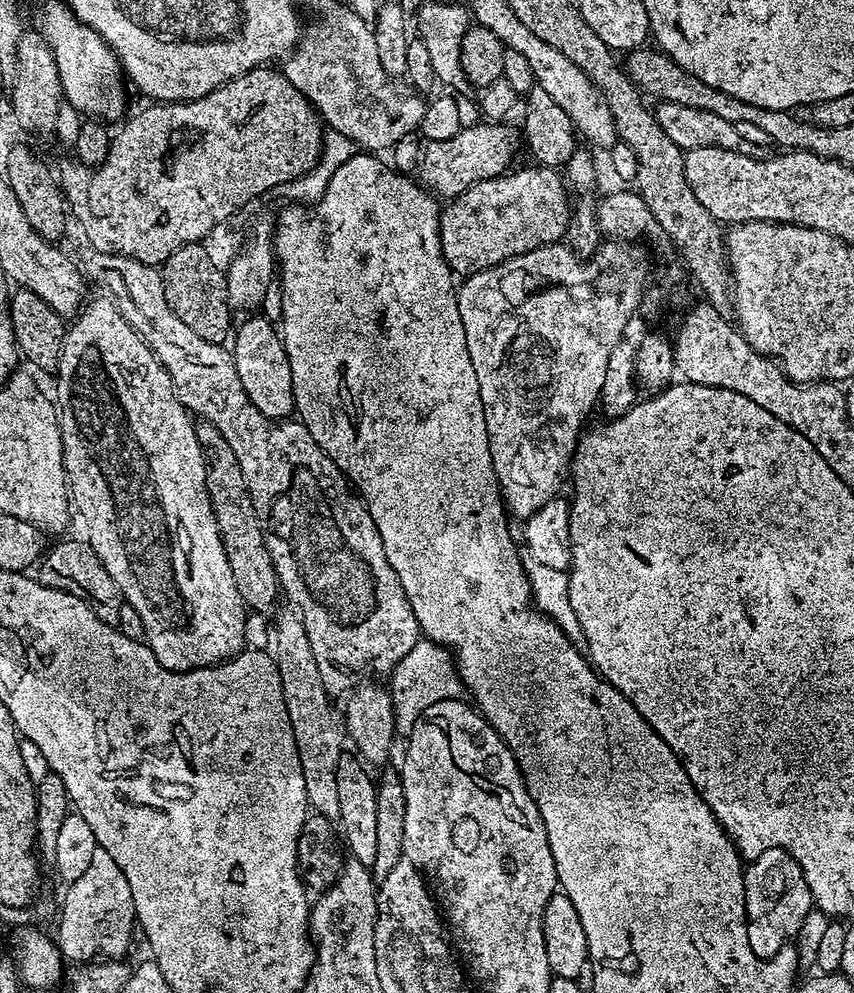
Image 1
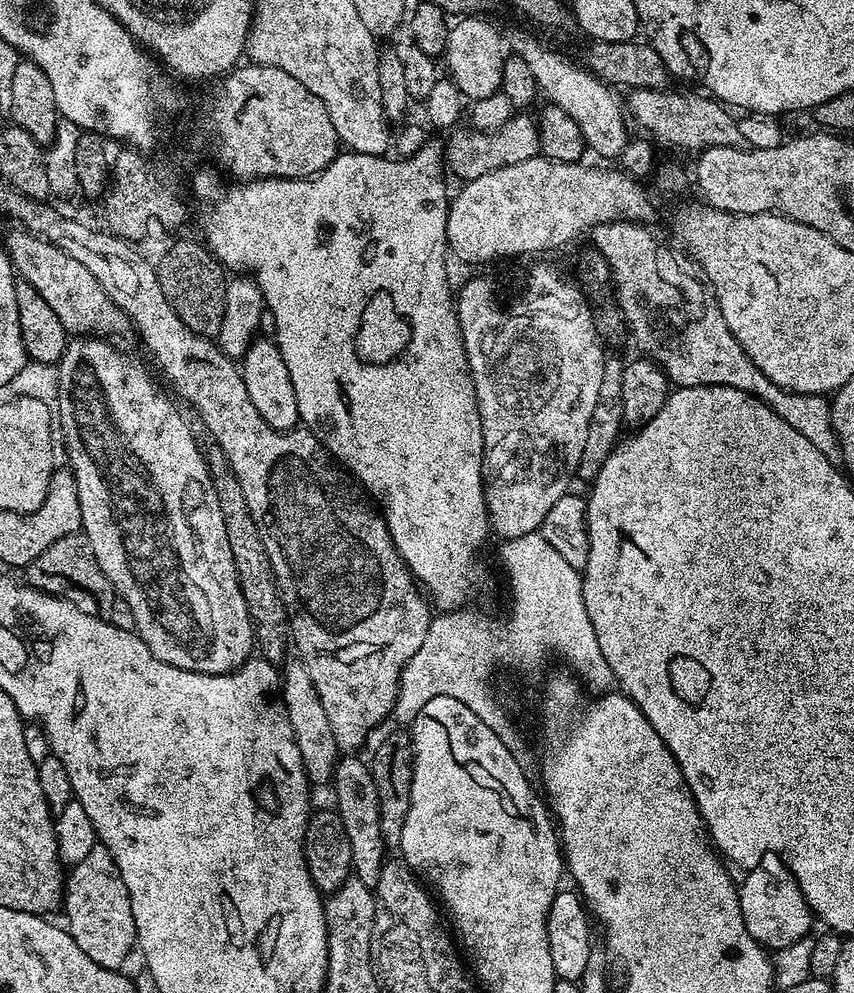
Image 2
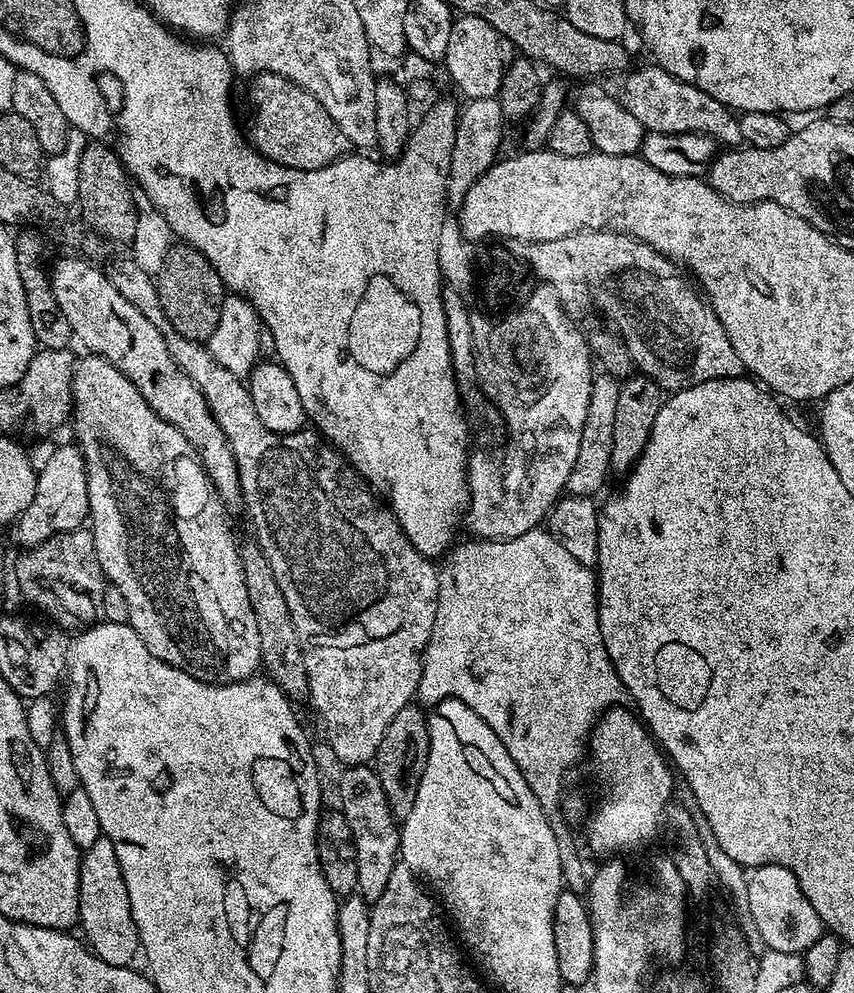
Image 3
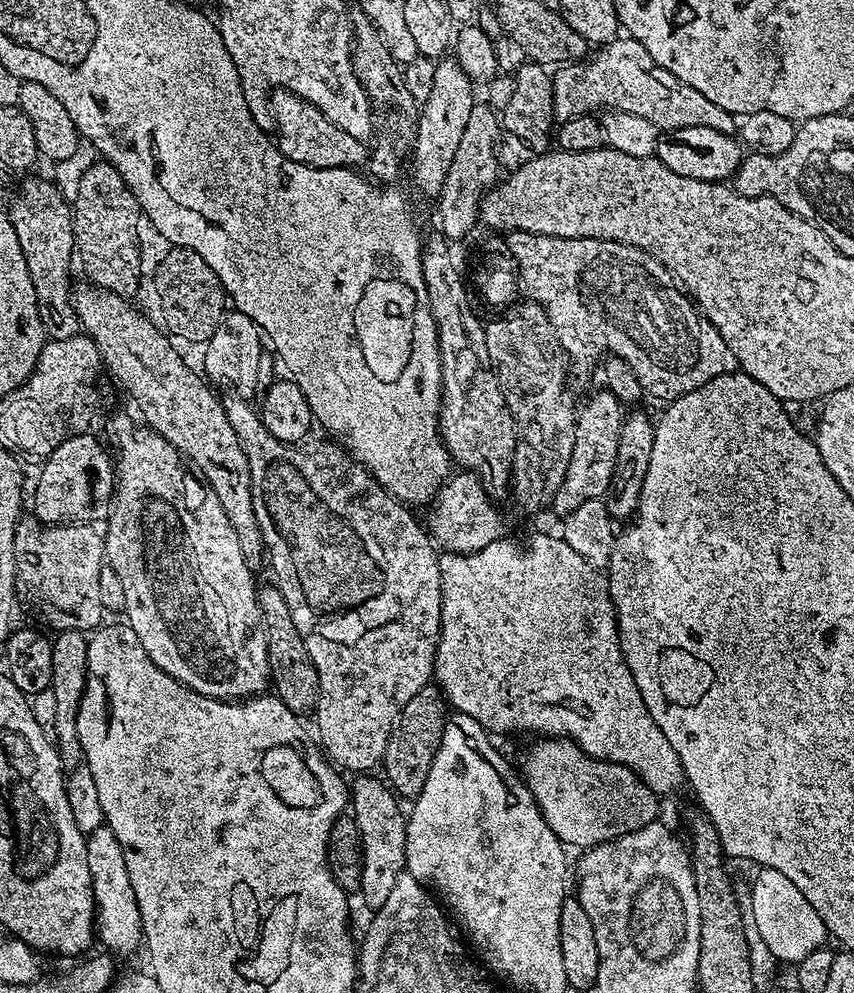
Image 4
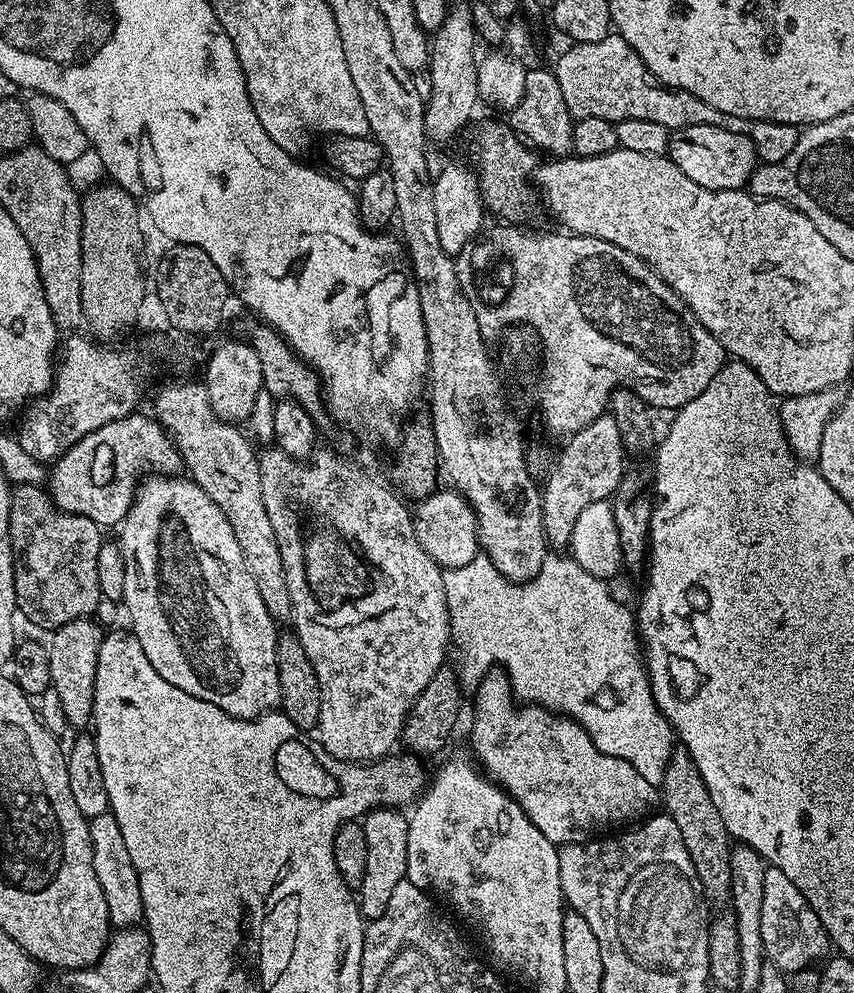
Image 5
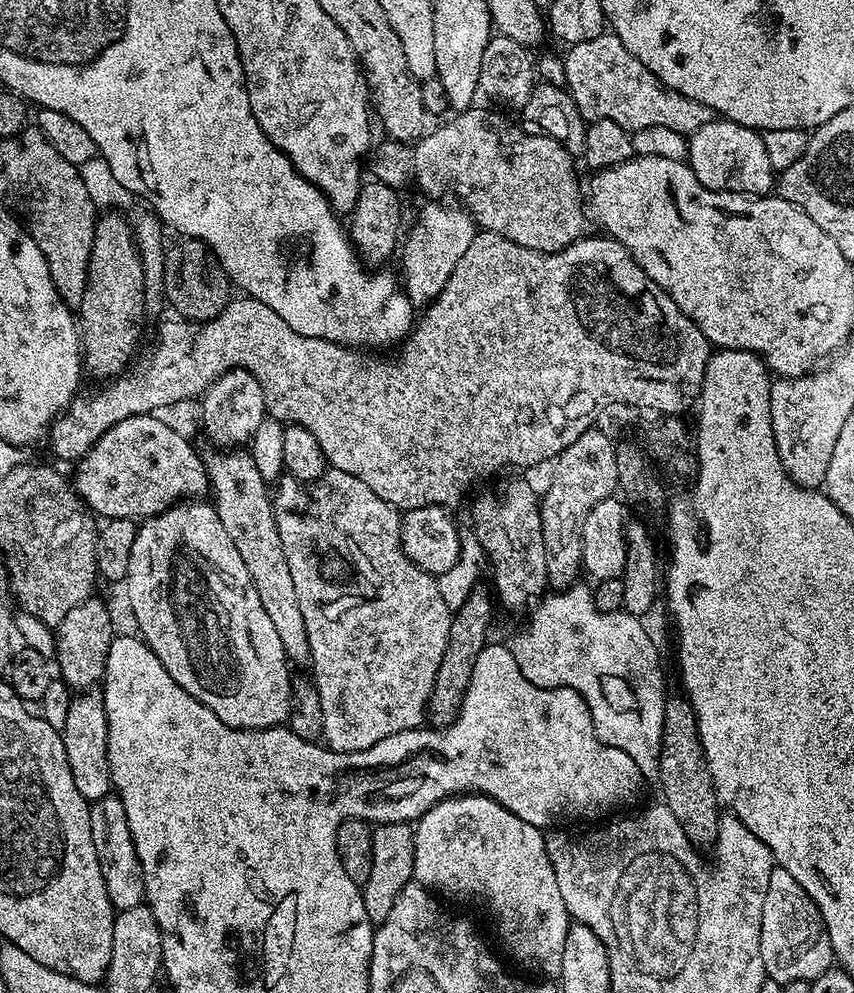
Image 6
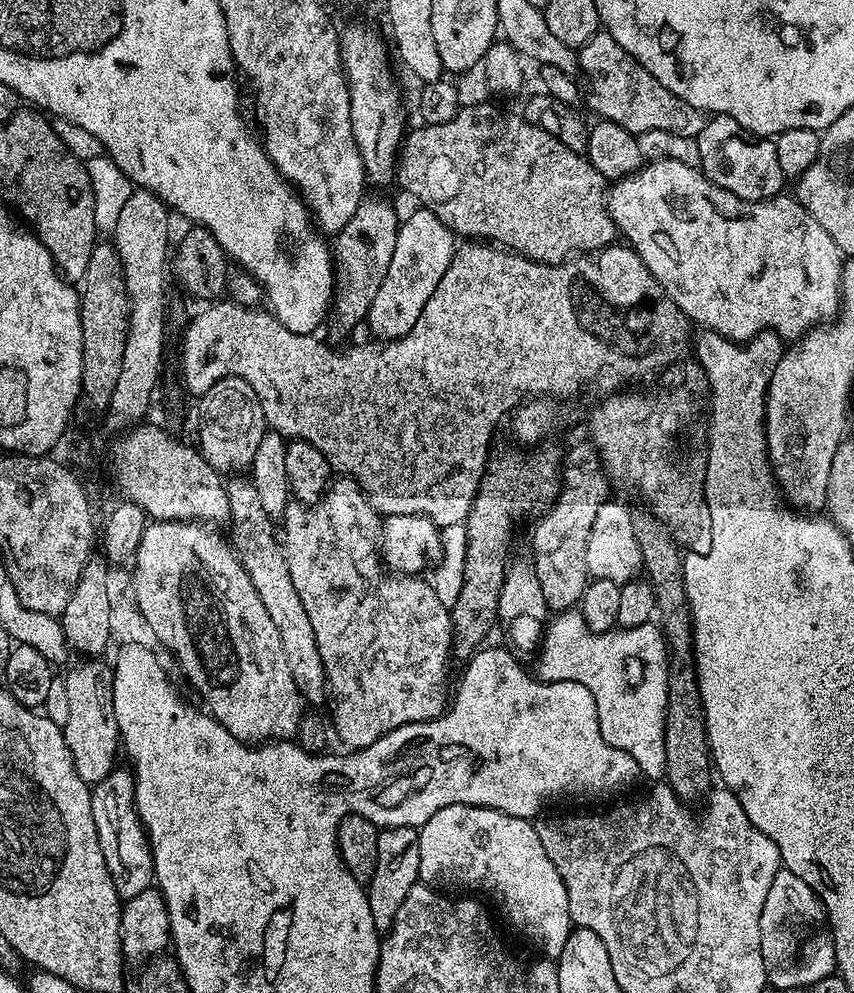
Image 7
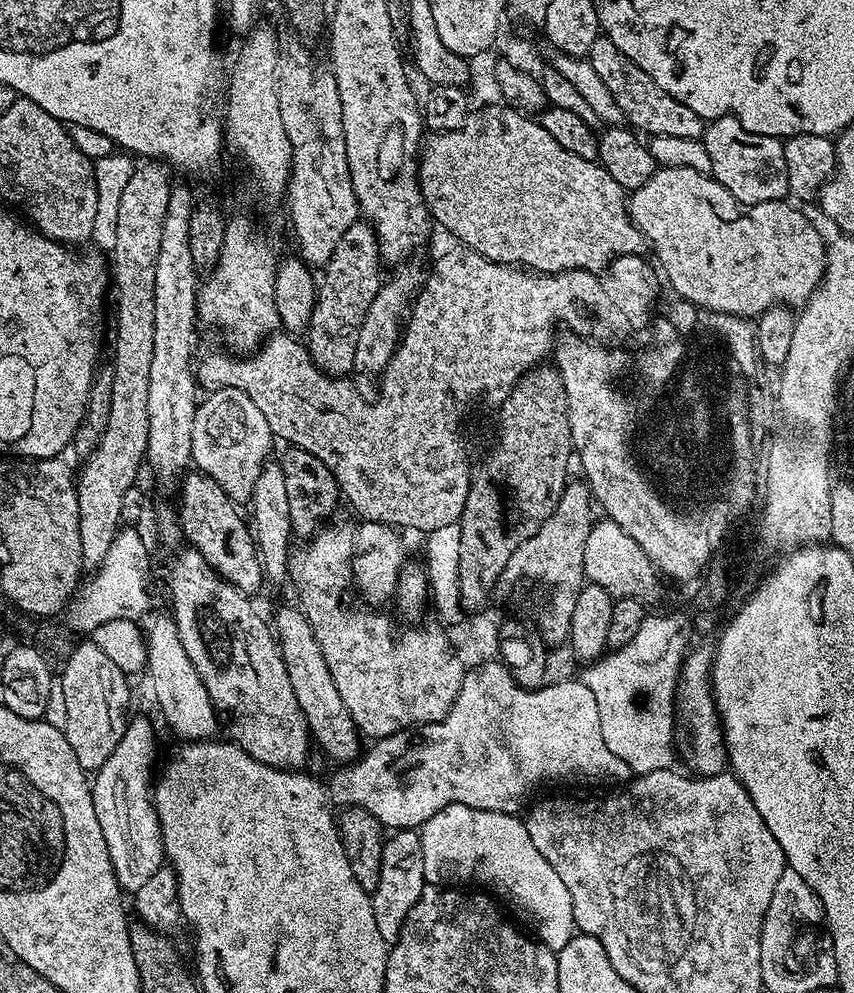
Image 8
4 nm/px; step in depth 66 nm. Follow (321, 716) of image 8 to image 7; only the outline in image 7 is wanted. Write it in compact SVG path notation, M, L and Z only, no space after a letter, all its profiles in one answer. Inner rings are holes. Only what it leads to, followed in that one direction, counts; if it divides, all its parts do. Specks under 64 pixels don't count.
M232 478L227 481L230 514L228 520L232 524L230 544L240 565L246 570L254 590L258 590L258 598L262 598L262 606L266 606L266 614L274 621L278 629L278 638L282 638L282 650L286 653L286 662L290 665L290 674L294 678L294 686L298 686L301 697L312 704L325 703L326 681L322 654L318 654L318 642L314 642L314 626L310 626L310 614L306 614L306 606L302 606L302 598L298 598L298 590L294 590L294 581L290 579L290 570L286 566L286 558L281 541L272 533L273 519L262 510L261 499L251 479Z

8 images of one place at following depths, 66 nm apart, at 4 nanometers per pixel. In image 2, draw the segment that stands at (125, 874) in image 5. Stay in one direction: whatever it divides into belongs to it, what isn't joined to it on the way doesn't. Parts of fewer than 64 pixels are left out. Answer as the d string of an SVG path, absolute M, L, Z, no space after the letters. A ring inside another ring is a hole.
M97 842L90 854L67 873L62 901L62 912L68 915L66 927L74 942L78 942L78 950L82 950L86 958L98 962L98 966L123 969L132 948L134 952L137 947L131 897L110 850L102 843Z

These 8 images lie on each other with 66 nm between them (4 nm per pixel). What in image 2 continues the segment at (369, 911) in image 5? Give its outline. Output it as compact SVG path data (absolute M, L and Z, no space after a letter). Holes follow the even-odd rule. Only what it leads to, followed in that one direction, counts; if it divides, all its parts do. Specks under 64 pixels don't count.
M344 754L336 761L336 772L331 778L331 783L336 784L334 808L340 813L342 826L346 826L346 834L350 837L355 879L361 880L366 887L375 889L386 859L382 826L378 818L378 786L374 786L371 767L365 761L363 764L358 757L356 754Z

